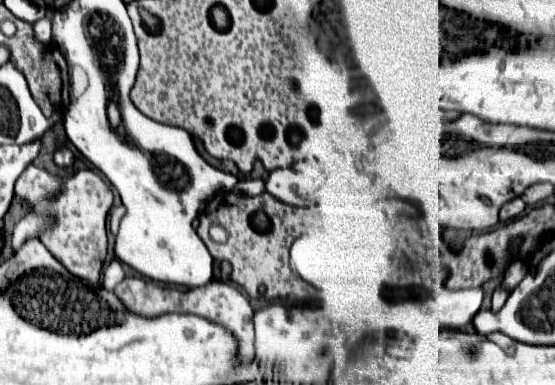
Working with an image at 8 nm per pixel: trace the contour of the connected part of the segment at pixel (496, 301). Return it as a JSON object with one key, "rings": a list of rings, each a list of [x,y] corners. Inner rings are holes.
{"rings":[[[499,285],[492,295],[491,310],[494,312],[499,311],[504,305],[504,300],[507,300],[509,293],[509,291],[505,291],[505,289]]]}

